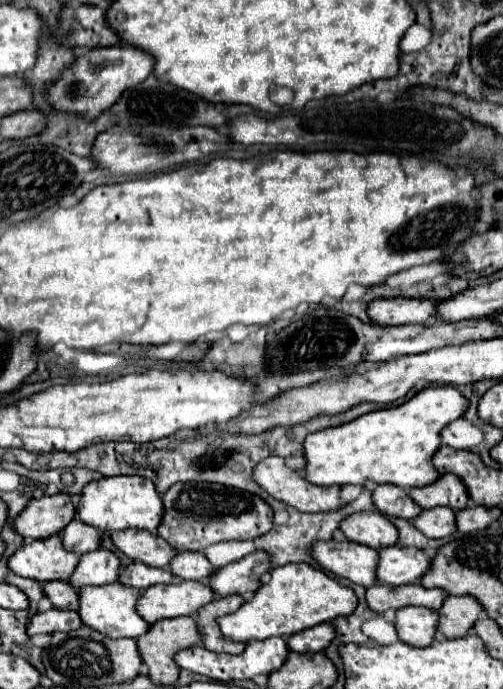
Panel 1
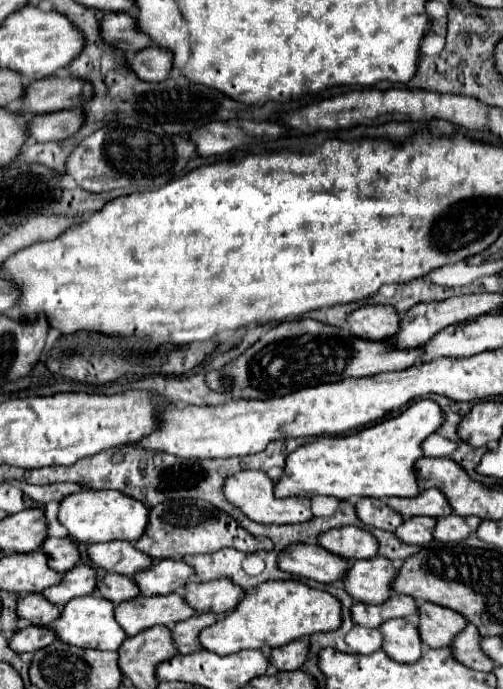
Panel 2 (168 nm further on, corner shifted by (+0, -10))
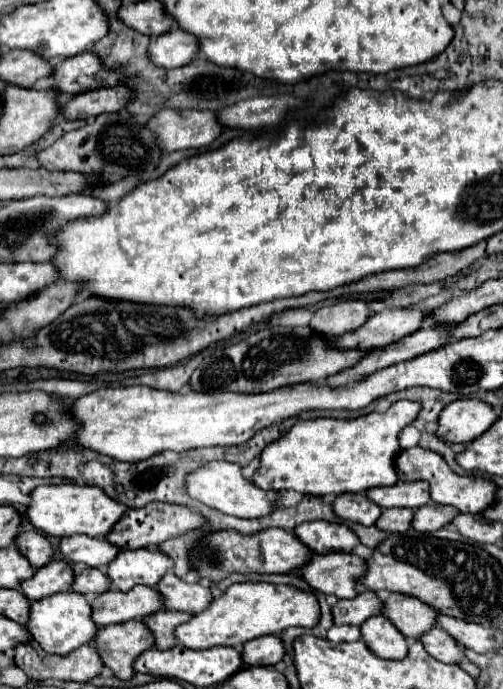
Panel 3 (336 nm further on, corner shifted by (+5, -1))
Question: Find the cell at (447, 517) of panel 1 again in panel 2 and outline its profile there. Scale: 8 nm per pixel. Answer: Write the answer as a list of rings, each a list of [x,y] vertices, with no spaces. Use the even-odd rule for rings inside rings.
[[[404,517],[404,523],[394,533],[408,545],[426,545],[432,541],[434,525],[436,519],[432,517]]]

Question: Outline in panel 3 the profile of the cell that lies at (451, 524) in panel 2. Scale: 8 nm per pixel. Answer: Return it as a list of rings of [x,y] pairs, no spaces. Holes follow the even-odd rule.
[[[427,504],[415,510],[415,522],[413,528],[419,532],[435,532],[443,526],[447,526],[457,514],[461,514],[453,506],[441,506],[441,504]]]

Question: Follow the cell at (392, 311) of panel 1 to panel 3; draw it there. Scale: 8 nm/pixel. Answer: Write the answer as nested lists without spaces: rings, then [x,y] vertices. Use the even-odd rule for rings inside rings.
[[[347,298],[333,306],[319,308],[311,320],[311,328],[319,330],[327,336],[341,336],[341,334],[357,330],[367,320],[369,320],[367,302]]]

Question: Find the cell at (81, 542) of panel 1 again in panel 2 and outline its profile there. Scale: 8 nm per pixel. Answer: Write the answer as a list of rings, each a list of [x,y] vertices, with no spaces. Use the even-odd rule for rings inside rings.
[[[44,539],[42,551],[48,553],[48,567],[54,567],[54,571],[66,573],[80,561],[80,553],[72,539]]]

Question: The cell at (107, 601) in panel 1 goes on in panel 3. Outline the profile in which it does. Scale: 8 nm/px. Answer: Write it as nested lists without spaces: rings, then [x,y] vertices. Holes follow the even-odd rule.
[[[59,592],[37,602],[31,602],[31,616],[27,622],[27,630],[31,636],[43,646],[47,654],[67,654],[83,644],[89,644],[99,626],[91,620],[91,604],[79,592]]]

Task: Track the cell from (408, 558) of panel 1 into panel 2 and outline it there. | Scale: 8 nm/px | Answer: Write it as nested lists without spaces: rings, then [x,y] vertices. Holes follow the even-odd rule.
[[[384,557],[354,561],[352,567],[342,577],[344,591],[352,595],[358,603],[384,603],[392,595],[392,581],[396,569]]]

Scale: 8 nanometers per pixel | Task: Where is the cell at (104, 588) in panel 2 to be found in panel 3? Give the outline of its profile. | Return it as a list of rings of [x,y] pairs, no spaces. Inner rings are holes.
[[[83,568],[79,570],[75,582],[73,582],[73,590],[81,592],[81,594],[103,594],[111,588],[111,578],[101,572],[99,568]]]

